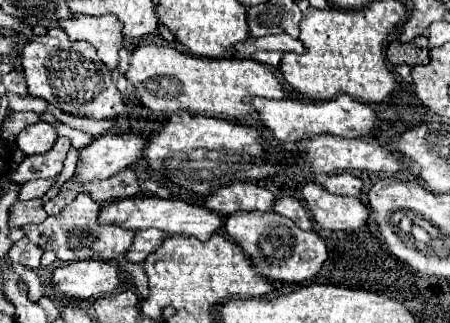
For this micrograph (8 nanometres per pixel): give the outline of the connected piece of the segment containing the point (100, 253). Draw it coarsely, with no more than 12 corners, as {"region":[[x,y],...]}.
{"region":[[79,194],[61,214],[25,226],[63,262],[115,260],[149,296],[141,264],[125,260],[135,230],[97,220],[99,202]]}

